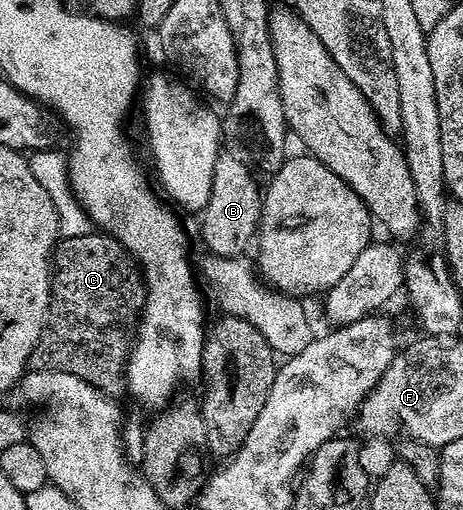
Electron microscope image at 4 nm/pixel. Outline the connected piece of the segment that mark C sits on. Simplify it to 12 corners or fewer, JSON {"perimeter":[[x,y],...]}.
{"perimeter":[[114,235],[60,238],[30,366],[125,391],[144,298]]}

